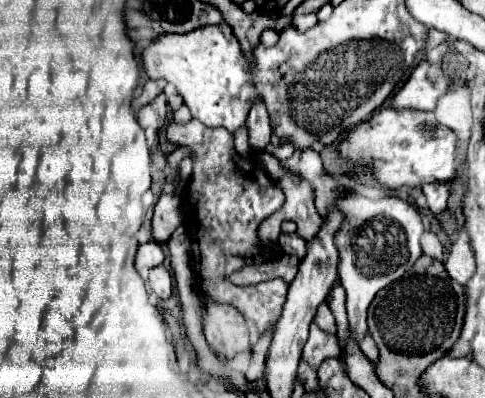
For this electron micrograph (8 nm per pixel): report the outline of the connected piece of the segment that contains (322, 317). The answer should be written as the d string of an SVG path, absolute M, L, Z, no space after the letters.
M323 302L319 308L317 308L315 322L317 322L317 326L319 326L323 332L335 334L335 316L333 316L333 312L329 310L329 306L327 306L325 302Z

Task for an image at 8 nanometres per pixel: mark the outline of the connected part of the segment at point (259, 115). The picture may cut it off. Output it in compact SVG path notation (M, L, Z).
M257 102L253 104L249 116L247 116L247 130L249 130L249 146L253 150L267 150L269 138L271 138L271 126L269 126L269 116L265 110L265 104Z

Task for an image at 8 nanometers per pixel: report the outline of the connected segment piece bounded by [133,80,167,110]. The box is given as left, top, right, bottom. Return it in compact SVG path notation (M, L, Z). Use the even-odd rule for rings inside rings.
M147 80L147 82L145 82L145 86L143 86L141 96L133 100L133 110L139 110L139 108L143 108L145 104L149 104L157 94L161 94L161 92L163 92L165 84L167 84L165 80Z

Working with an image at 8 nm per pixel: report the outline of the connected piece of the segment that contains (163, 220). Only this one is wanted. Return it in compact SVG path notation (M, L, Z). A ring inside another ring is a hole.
M163 192L153 214L153 236L159 244L169 242L171 234L179 228L183 222L183 210L179 204L179 198L171 192Z

